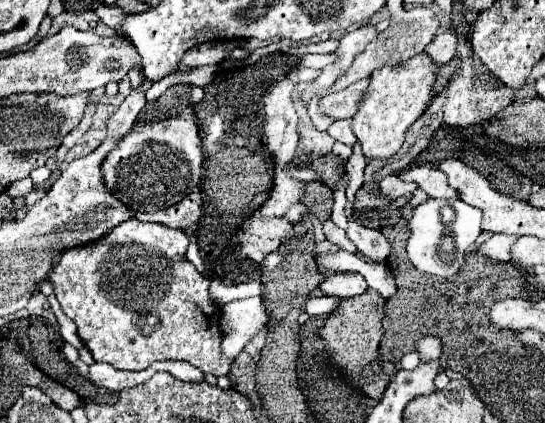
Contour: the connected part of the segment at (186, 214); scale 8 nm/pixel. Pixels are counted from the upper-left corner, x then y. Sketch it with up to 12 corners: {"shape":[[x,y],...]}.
{"shape":[[200,194],[154,214],[136,214],[142,222],[160,222],[182,230],[196,224],[202,212]]}

